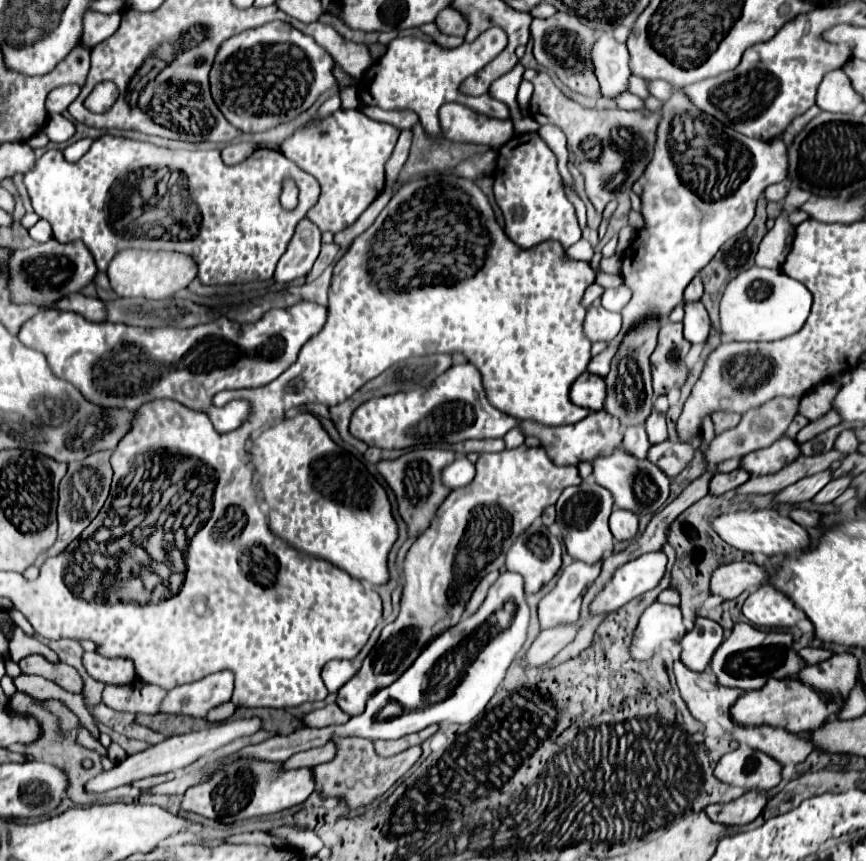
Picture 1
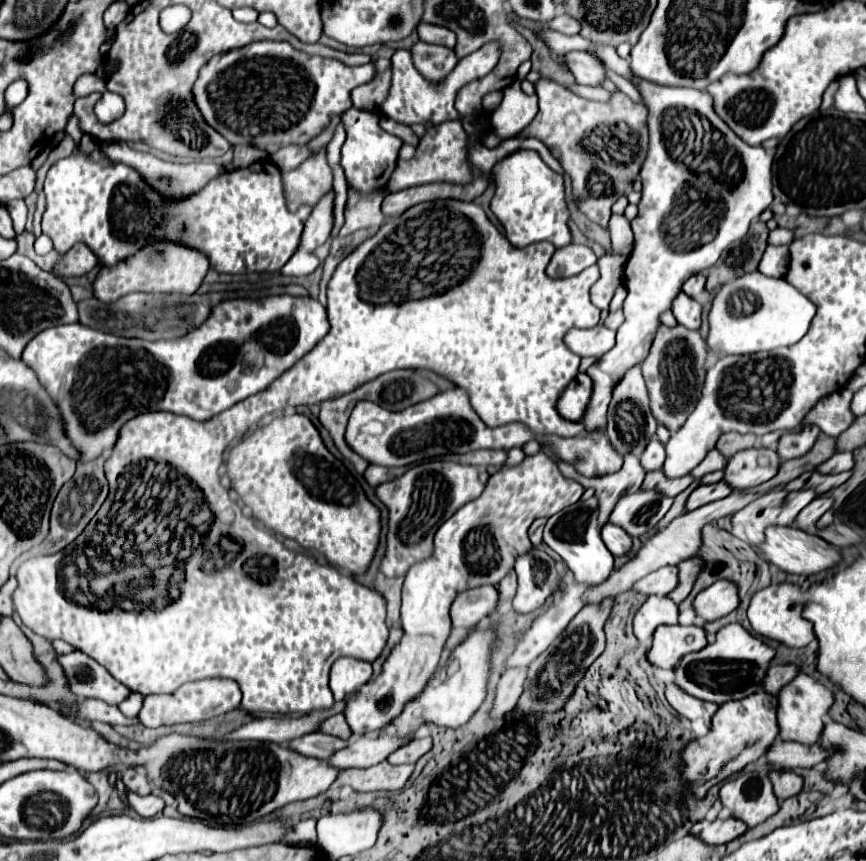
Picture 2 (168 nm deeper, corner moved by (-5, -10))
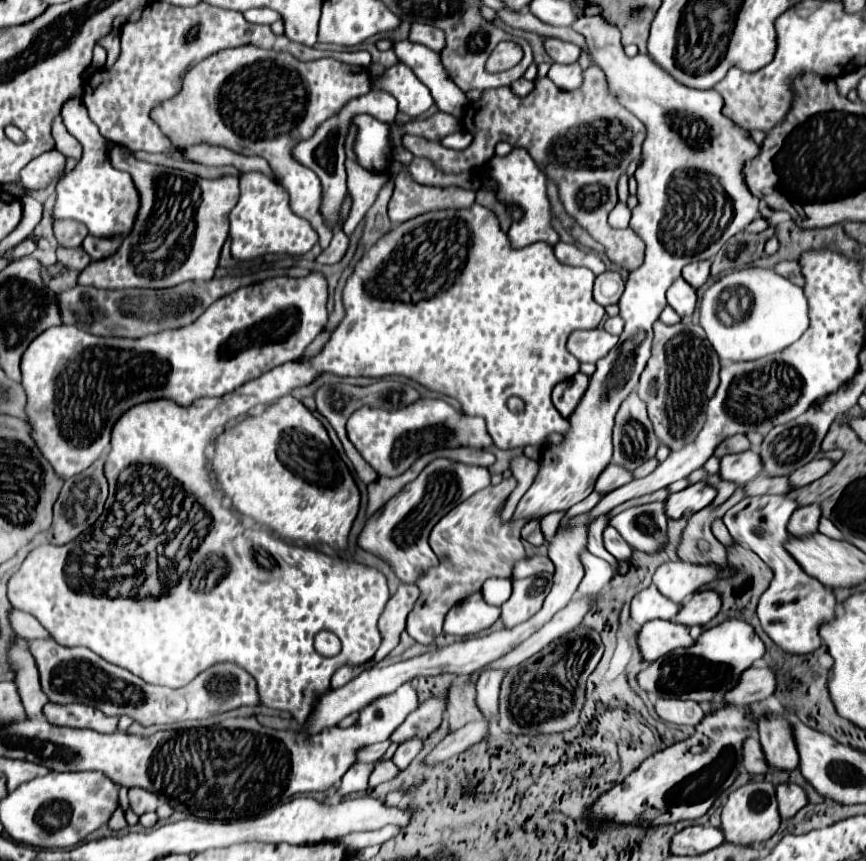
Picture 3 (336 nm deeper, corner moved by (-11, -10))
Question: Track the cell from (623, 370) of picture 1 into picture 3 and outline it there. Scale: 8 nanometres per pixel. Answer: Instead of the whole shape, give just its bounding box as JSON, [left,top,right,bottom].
[612,392,658,472]

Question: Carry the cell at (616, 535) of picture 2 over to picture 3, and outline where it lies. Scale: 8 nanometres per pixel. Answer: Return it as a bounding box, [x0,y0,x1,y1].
[604,526,632,560]

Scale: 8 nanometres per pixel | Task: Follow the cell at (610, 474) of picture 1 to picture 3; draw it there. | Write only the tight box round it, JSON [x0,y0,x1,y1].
[610,502,668,554]

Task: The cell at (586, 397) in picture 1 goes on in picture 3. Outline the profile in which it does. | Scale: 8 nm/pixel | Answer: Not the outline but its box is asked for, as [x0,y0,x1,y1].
[552,372,590,418]

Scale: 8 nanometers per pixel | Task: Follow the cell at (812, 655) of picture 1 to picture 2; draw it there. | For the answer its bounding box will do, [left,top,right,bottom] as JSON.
[762,664,800,694]

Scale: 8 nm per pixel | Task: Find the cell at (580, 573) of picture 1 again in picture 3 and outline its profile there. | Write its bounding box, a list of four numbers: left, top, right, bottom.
[476,672,504,720]

